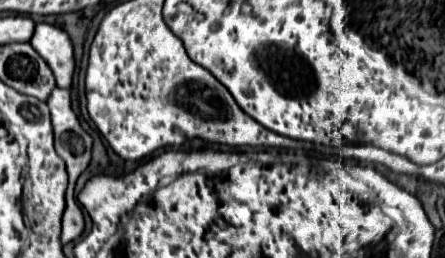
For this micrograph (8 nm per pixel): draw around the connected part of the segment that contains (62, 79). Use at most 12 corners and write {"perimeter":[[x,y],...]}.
{"perimeter":[[38,24],[32,48],[48,62],[58,88],[70,88],[74,46],[70,36]]}

